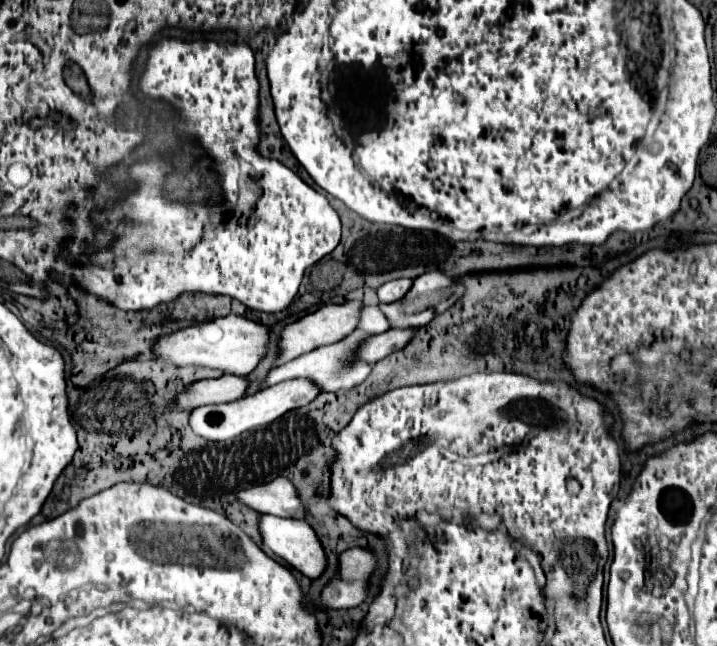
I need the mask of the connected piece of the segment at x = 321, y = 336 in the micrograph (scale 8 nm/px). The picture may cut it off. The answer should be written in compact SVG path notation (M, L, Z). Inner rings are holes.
M349 300L345 304L329 304L329 306L323 306L319 308L317 312L297 320L295 324L289 324L283 332L281 332L281 338L279 338L279 358L277 358L277 366L305 354L305 352L311 352L313 348L319 348L319 346L325 346L325 344L333 344L333 342L339 342L343 340L349 332L353 332L359 324L359 318L361 318L361 310L363 310L363 304L359 300Z

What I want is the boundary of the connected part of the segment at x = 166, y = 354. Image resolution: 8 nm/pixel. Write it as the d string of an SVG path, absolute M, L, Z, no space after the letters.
M229 314L225 318L215 318L215 320L209 320L209 322L203 322L203 324L191 326L191 328L183 328L179 332L163 336L157 342L155 352L175 366L199 364L199 366L223 370L227 374L247 376L265 358L267 344L269 344L269 326L249 320L245 316Z

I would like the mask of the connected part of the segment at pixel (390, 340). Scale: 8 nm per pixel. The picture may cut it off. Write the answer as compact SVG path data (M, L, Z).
M391 328L383 334L375 334L361 346L359 350L361 358L367 360L369 364L375 364L385 356L389 356L391 352L397 352L399 348L407 346L417 334L417 330L419 328Z

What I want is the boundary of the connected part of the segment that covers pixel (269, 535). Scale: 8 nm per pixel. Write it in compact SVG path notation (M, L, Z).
M263 514L259 522L259 530L265 546L269 546L277 556L281 556L289 566L293 566L307 578L317 580L325 572L327 568L325 550L321 548L321 540L317 540L317 534L305 520L291 520L291 518L277 518L271 514Z

